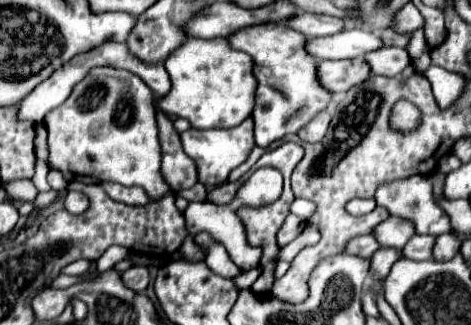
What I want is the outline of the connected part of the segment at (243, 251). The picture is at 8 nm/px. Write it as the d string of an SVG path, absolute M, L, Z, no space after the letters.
M191 202L191 204L187 206L187 210L183 212L183 216L185 216L185 220L187 220L187 228L189 228L189 236L185 238L185 244L181 244L181 248L179 248L179 250L183 252L183 258L187 258L187 260L203 260L203 258L205 258L203 250L193 242L193 236L195 236L197 232L205 230L205 232L209 232L217 242L225 244L231 260L233 260L239 268L243 268L243 270L255 268L255 266L257 266L257 260L261 258L261 250L255 248L255 246L251 246L251 244L247 242L247 232L245 232L245 226L243 226L241 218L237 216L237 208L239 208L239 204L235 204L235 202L225 204L225 206L217 206L217 204L213 204L213 202Z

